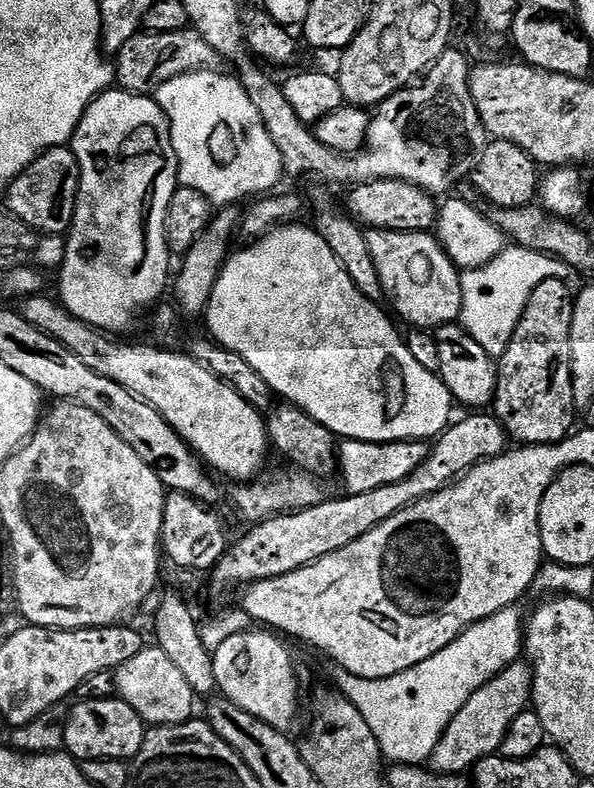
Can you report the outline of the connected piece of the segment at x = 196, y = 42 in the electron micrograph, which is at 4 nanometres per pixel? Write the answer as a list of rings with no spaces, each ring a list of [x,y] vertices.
[[[191,26],[173,32],[141,30],[126,42],[126,46],[122,46],[120,52],[115,53],[114,80],[123,91],[147,96],[182,74],[216,70],[221,67],[220,64],[222,57],[212,49],[210,42],[203,40]]]

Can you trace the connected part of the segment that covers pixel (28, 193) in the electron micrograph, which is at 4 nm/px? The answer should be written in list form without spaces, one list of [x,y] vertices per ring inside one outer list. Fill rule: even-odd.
[[[71,147],[52,148],[42,153],[27,170],[16,176],[6,193],[6,207],[37,233],[59,236],[72,227],[79,189],[80,163]]]

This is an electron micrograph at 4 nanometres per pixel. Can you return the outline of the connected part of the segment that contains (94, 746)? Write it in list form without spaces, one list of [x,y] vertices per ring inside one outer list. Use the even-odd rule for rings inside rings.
[[[81,700],[64,724],[64,748],[78,762],[86,760],[131,761],[140,753],[146,725],[125,700]]]

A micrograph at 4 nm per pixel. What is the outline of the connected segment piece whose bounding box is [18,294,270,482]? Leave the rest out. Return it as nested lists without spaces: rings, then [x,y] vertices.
[[[48,294],[27,297],[20,305],[18,311],[26,318],[26,322],[62,342],[62,346],[78,354],[86,366],[98,370],[98,374],[104,378],[118,382],[118,386],[154,406],[154,410],[158,410],[158,414],[170,422],[172,429],[213,473],[221,472],[229,476],[232,482],[247,482],[265,471],[264,463],[270,453],[265,417],[257,408],[250,406],[242,394],[238,394],[224,380],[219,380],[191,354],[184,353],[183,356],[180,352],[172,352],[176,350],[164,346],[155,348],[152,344],[127,344],[124,338],[117,338],[82,322],[70,314],[70,310],[66,310],[59,299],[52,297],[51,300]]]

